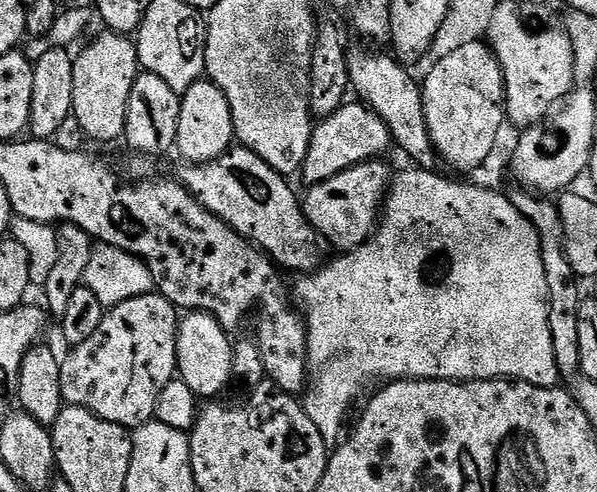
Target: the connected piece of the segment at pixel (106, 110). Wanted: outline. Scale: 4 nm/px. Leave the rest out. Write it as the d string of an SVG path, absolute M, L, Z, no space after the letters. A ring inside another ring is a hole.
M103 32L92 46L87 46L74 59L73 118L91 138L99 142L122 139L127 128L127 101L140 73L139 52L130 37Z

